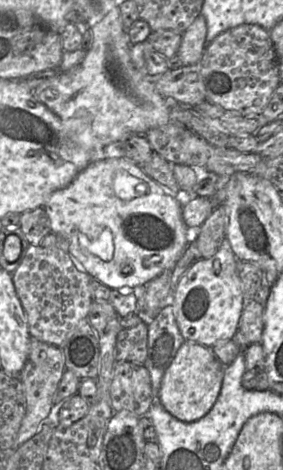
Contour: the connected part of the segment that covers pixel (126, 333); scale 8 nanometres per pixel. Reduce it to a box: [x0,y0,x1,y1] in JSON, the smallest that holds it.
[115,311,148,364]

